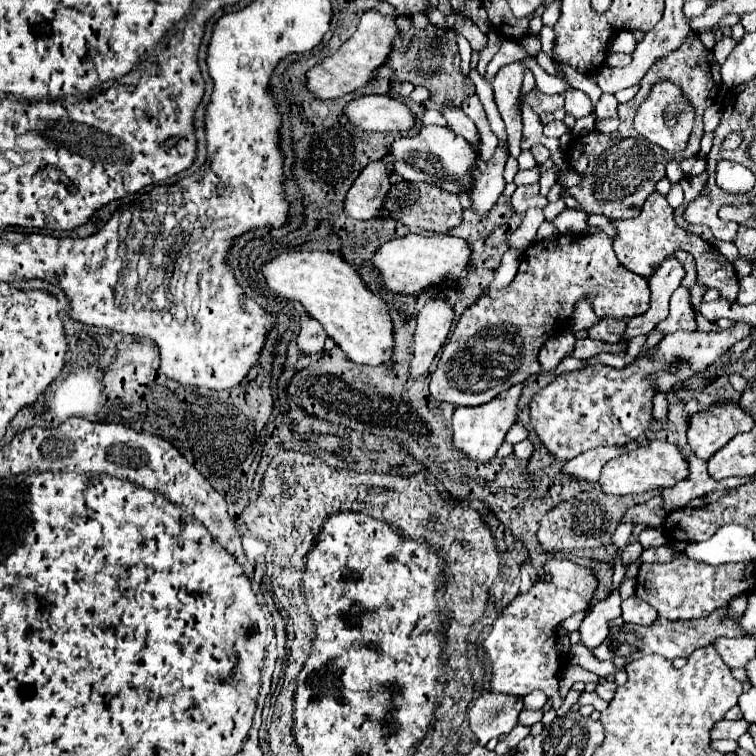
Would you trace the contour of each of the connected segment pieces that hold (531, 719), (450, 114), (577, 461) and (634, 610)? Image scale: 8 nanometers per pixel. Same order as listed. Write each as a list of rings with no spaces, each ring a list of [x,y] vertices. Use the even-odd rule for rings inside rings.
[[[523,710],[519,714],[519,724],[525,724],[525,726],[533,726],[535,722],[539,722],[543,716],[543,710]]]
[[[441,106],[441,110],[443,110],[443,116],[445,116],[447,122],[449,122],[449,128],[451,128],[455,134],[463,136],[471,146],[477,146],[477,144],[481,142],[481,136],[479,136],[479,132],[477,132],[473,120],[467,118],[461,108]]]
[[[633,442],[633,444],[625,446],[625,448],[597,448],[597,450],[589,450],[587,454],[581,454],[581,456],[575,456],[573,460],[569,460],[569,462],[565,464],[565,472],[567,472],[567,474],[573,474],[573,476],[577,476],[577,478],[583,478],[583,480],[597,482],[603,464],[605,464],[609,458],[613,458],[613,456],[625,452],[625,450],[637,448],[637,446],[641,446],[641,444],[639,444],[639,442]]]
[[[631,596],[631,598],[623,600],[621,616],[624,622],[651,626],[651,622],[657,620],[657,610],[653,606],[649,606],[647,602],[643,602],[641,598]]]

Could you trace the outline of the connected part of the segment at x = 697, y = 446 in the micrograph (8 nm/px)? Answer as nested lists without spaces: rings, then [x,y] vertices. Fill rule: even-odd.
[[[721,402],[717,406],[709,406],[707,412],[697,412],[691,416],[687,444],[695,456],[709,460],[735,434],[749,432],[751,428],[751,416],[731,402]]]

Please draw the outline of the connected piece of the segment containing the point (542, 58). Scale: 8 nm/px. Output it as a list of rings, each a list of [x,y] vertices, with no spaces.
[[[539,52],[539,54],[537,54],[537,64],[539,64],[549,76],[557,76],[557,66],[555,66],[555,62],[553,62],[547,54]]]

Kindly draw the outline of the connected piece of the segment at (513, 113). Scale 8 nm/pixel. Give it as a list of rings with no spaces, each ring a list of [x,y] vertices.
[[[515,62],[515,64],[503,66],[497,72],[497,76],[493,78],[495,102],[497,102],[501,118],[505,122],[511,156],[521,154],[519,144],[521,144],[523,124],[521,124],[521,108],[519,108],[519,90],[521,90],[525,70],[527,70],[527,66],[523,62]]]

